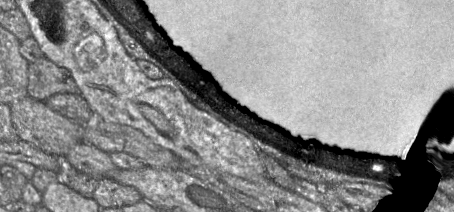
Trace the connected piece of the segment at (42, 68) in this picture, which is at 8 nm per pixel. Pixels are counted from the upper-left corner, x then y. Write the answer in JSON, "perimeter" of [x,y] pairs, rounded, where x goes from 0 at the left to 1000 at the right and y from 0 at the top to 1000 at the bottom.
{"perimeter":[[[95,269],[62,321],[62,453],[99,476],[130,439],[176,439],[154,340]]]}

